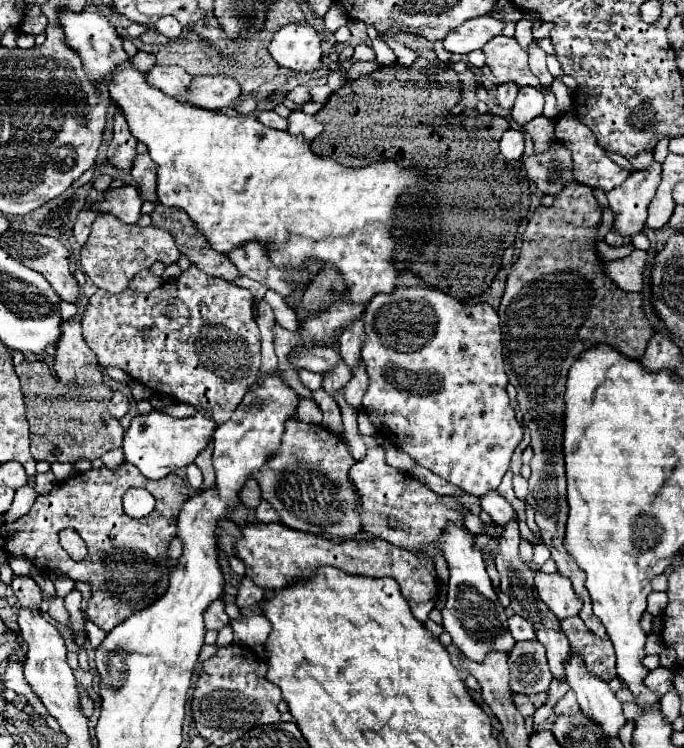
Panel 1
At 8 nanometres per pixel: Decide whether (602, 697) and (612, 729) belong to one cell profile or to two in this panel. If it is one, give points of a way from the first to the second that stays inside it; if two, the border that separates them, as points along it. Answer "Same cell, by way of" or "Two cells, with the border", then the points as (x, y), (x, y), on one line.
Same cell, by way of (609, 713)

